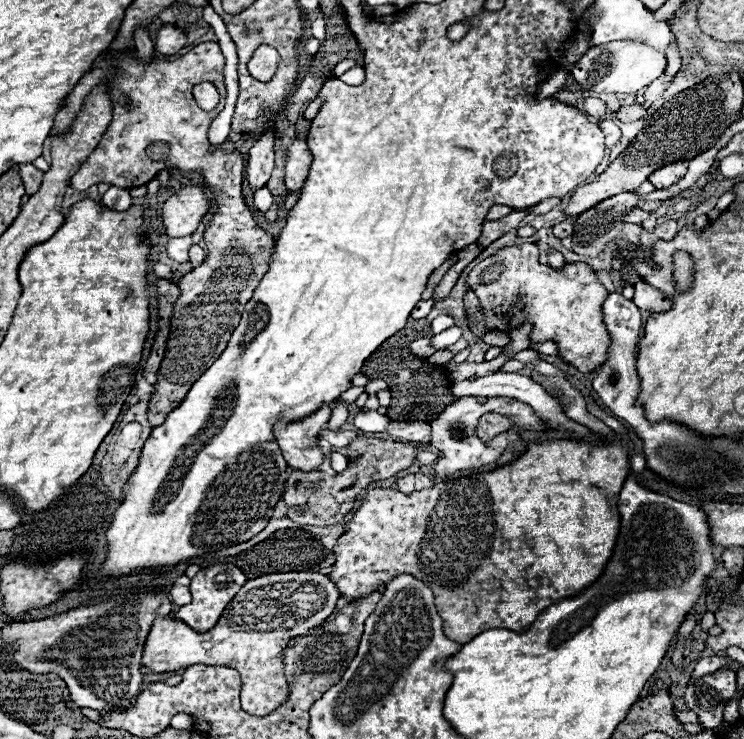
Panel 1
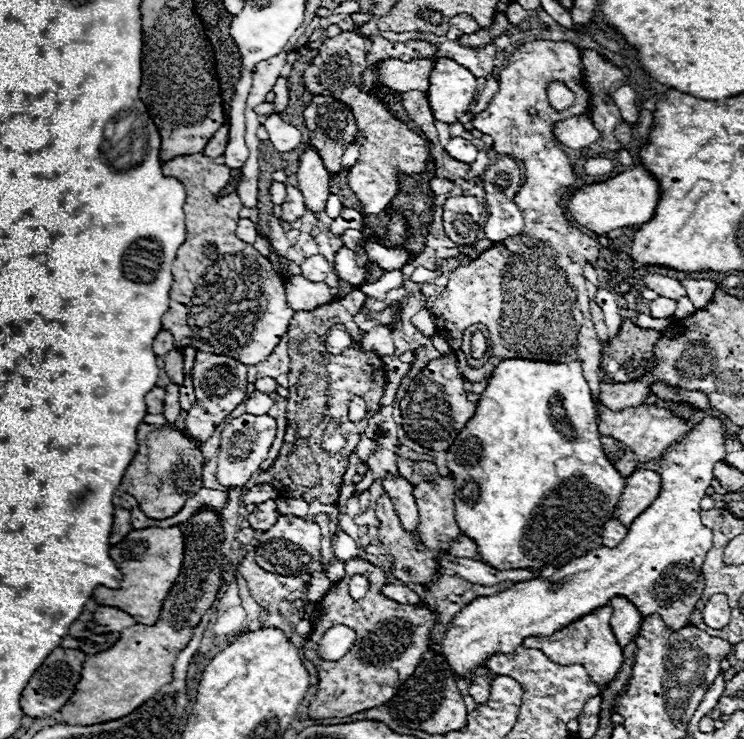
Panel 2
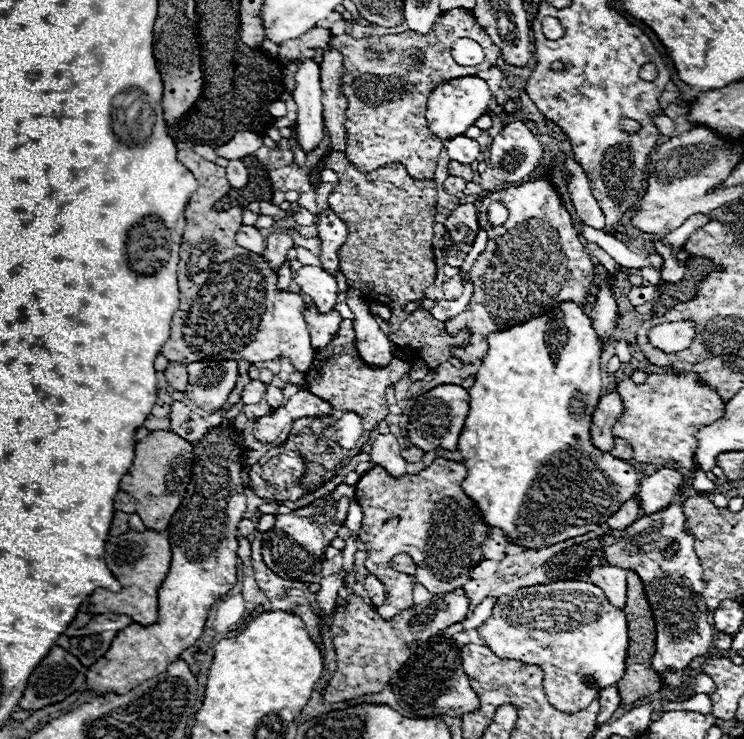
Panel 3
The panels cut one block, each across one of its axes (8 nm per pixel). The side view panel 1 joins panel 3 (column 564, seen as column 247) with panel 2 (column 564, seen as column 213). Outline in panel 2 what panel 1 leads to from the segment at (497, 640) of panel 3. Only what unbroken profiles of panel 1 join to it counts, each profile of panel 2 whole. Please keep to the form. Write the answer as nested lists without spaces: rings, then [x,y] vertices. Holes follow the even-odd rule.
[[[602,606],[552,636],[530,636],[522,642],[522,646],[544,652],[556,664],[582,664],[588,670],[592,682],[596,682],[598,686],[608,686],[616,678],[622,666],[622,648],[612,632],[610,616],[612,608]]]

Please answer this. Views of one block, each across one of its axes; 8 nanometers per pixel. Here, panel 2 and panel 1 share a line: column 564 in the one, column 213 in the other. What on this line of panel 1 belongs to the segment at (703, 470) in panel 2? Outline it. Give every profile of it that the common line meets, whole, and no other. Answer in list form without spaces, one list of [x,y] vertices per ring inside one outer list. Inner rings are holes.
[[[214,564],[214,566],[206,566],[202,568],[190,584],[190,592],[192,592],[192,602],[186,606],[180,606],[176,612],[176,618],[180,618],[182,622],[186,622],[190,628],[204,632],[210,630],[212,626],[216,626],[218,618],[222,616],[222,610],[228,606],[228,602],[236,596],[236,592],[240,590],[240,586],[246,582],[248,578],[244,576],[244,572],[234,566],[234,564]]]

